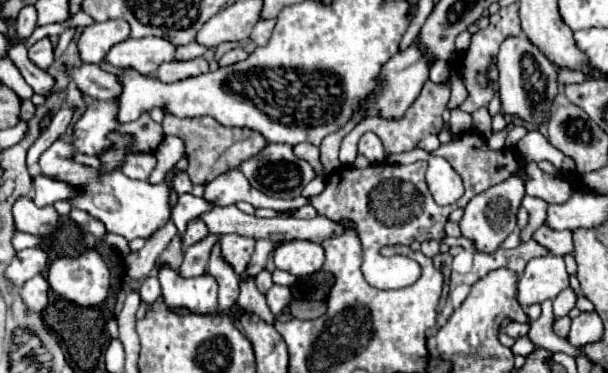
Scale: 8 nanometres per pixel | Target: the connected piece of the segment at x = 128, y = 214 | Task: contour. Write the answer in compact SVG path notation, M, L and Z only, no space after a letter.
M57 139L39 159L41 173L49 177L63 177L63 181L71 181L75 187L83 187L85 193L81 197L71 199L71 205L77 209L87 211L95 219L103 221L109 233L121 235L125 239L149 239L153 237L169 219L171 219L171 189L173 189L173 177L181 171L187 169L187 161L181 159L173 169L165 173L165 179L157 185L149 181L135 181L123 175L121 171L101 175L97 169L79 165L71 159L73 155L73 145Z

